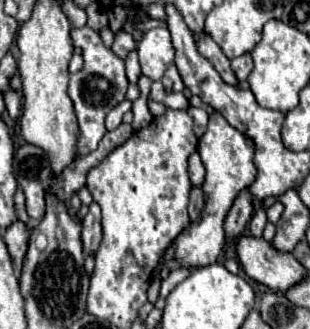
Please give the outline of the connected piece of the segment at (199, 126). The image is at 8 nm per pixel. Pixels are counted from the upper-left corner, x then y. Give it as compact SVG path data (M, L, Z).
M190 107L188 113L194 119L194 133L196 133L196 137L202 137L202 133L206 131L206 125L208 125L208 113L204 109L196 109L196 107Z

